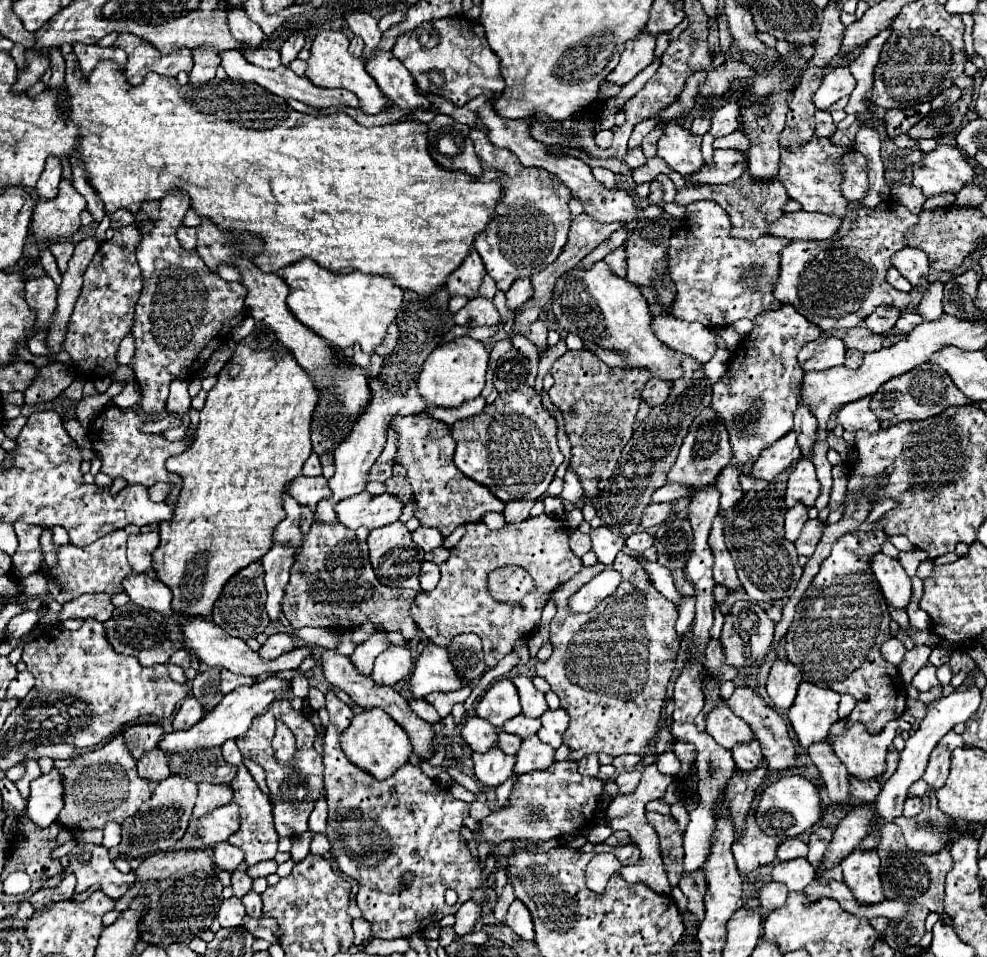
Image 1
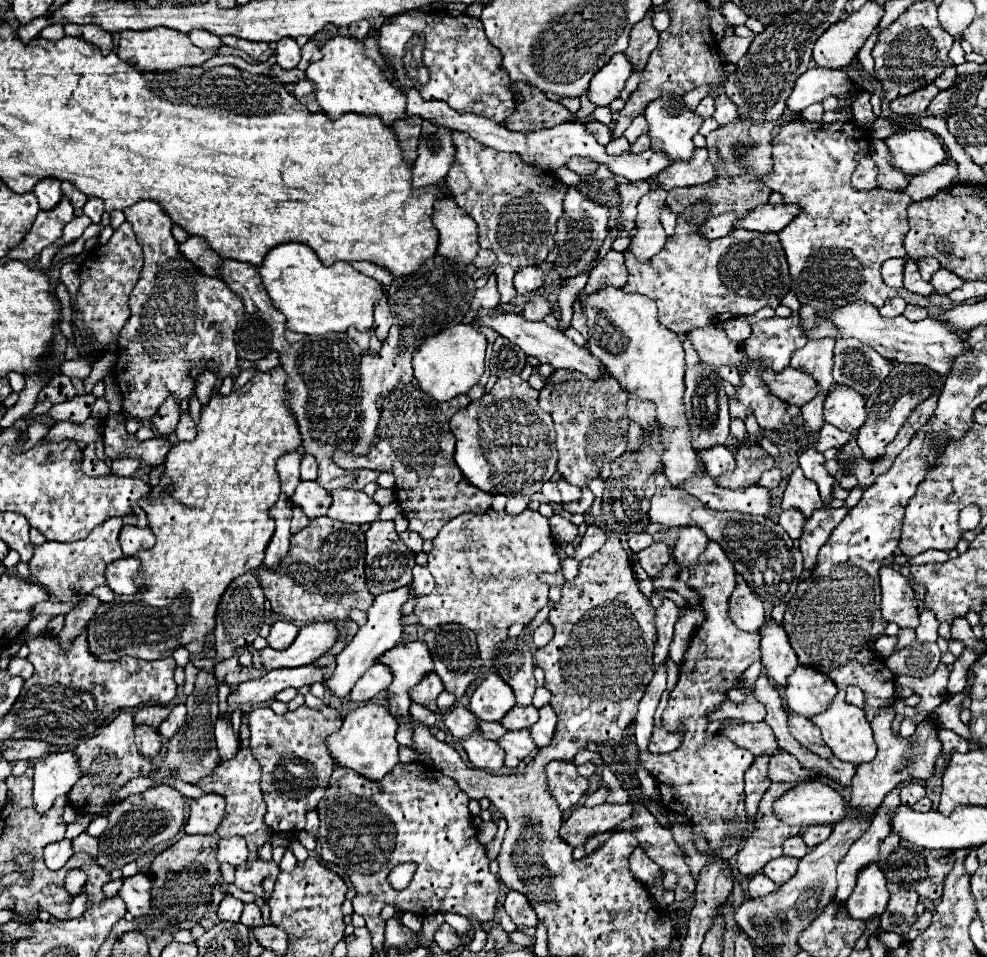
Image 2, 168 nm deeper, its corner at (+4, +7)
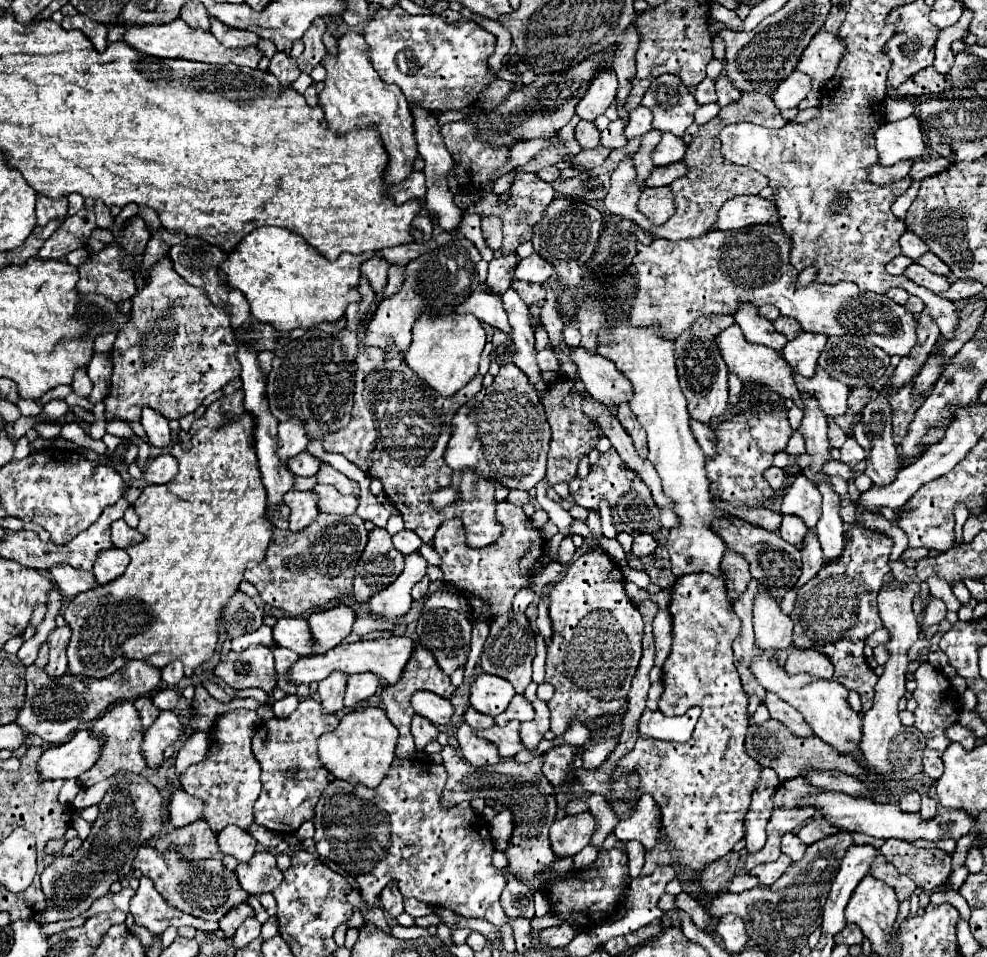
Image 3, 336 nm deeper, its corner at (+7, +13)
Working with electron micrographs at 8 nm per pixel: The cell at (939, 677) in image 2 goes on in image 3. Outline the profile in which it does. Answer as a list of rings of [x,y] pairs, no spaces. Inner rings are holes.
[[[922,663],[916,673],[914,673],[914,679],[918,683],[916,691],[914,691],[914,699],[918,703],[916,711],[914,711],[914,727],[918,731],[924,733],[926,737],[926,751],[924,751],[924,773],[932,779],[938,779],[942,773],[944,773],[944,765],[942,765],[942,755],[944,751],[948,749],[950,741],[946,739],[944,735],[944,729],[950,727],[952,723],[958,721],[960,717],[960,709],[957,707],[957,701],[952,691],[950,691],[950,681],[942,675],[940,669],[932,667],[930,663]]]

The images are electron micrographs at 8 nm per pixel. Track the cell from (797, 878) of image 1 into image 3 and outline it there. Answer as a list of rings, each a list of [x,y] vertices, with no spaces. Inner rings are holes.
[[[780,855],[780,859],[776,859],[774,863],[760,863],[754,869],[750,869],[750,873],[756,875],[762,885],[772,885],[778,877],[784,875],[784,871],[788,869],[790,863],[792,863],[792,859],[788,855]]]

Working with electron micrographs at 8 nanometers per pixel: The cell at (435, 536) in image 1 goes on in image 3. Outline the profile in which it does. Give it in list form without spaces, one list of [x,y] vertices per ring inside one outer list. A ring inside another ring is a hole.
[[[408,529],[396,533],[392,537],[392,541],[394,541],[394,547],[398,547],[400,553],[404,553],[404,555],[410,555],[410,553],[418,551],[418,547],[422,545],[422,539],[414,531],[408,531]]]

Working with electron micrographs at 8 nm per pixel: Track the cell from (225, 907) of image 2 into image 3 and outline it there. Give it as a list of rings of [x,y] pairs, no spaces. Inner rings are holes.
[[[240,903],[240,905],[232,907],[232,909],[220,919],[220,929],[230,937],[230,935],[236,933],[238,925],[240,925],[246,917],[250,917],[250,915],[254,915],[252,907],[250,907],[248,903]]]

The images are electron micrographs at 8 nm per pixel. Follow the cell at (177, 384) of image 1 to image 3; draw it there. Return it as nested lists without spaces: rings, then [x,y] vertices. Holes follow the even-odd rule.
[[[146,407],[142,411],[140,423],[146,431],[150,445],[154,445],[154,447],[168,447],[170,445],[170,427],[168,427],[168,419],[162,413]]]

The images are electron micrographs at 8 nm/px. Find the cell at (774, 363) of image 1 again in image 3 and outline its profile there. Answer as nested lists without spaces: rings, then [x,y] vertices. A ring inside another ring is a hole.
[[[746,305],[746,309],[734,313],[734,321],[744,331],[746,341],[766,345],[766,347],[770,347],[774,351],[780,351],[788,343],[788,339],[774,329],[770,319],[758,315],[758,309],[754,305]]]

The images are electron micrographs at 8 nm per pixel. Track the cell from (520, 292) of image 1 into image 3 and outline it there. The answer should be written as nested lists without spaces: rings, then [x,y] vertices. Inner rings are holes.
[[[534,253],[532,257],[526,257],[516,265],[514,277],[528,283],[544,283],[552,273],[554,273],[554,267]]]

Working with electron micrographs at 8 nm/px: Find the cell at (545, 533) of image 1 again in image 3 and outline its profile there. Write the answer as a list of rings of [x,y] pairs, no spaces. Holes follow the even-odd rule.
[[[500,501],[496,505],[496,521],[502,525],[502,533],[498,541],[488,547],[468,547],[462,519],[444,521],[432,541],[432,547],[442,559],[440,571],[444,573],[444,583],[466,599],[472,617],[482,617],[486,623],[492,623],[498,615],[512,611],[512,599],[520,589],[530,589],[536,595],[544,595],[562,573],[562,563],[538,567],[544,539],[540,537],[540,531],[534,527],[534,523],[524,515],[522,507]]]

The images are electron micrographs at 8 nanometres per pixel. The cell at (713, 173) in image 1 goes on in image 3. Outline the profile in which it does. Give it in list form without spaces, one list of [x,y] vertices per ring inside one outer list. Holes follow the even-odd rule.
[[[676,161],[672,165],[664,165],[664,167],[654,167],[646,185],[648,187],[664,187],[670,185],[674,179],[680,179],[688,173],[688,165],[684,161]]]

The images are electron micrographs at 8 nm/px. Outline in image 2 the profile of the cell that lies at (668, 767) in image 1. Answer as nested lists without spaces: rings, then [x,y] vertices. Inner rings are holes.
[[[655,727],[653,735],[649,739],[649,751],[651,753],[671,753],[681,745],[681,727],[677,731],[667,731],[665,727]]]

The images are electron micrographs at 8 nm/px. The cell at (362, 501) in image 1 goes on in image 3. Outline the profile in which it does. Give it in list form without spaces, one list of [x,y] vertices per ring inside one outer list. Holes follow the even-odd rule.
[[[316,485],[314,491],[320,495],[318,509],[322,513],[332,515],[354,515],[360,503],[360,497],[356,495],[342,495],[334,485]]]

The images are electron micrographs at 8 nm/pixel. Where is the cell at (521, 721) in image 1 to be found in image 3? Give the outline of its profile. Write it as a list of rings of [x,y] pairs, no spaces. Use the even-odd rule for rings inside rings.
[[[516,695],[508,709],[496,717],[496,725],[506,725],[508,721],[512,719],[518,719],[518,721],[530,721],[534,717],[534,709],[532,709],[532,703],[528,703],[522,695]]]

